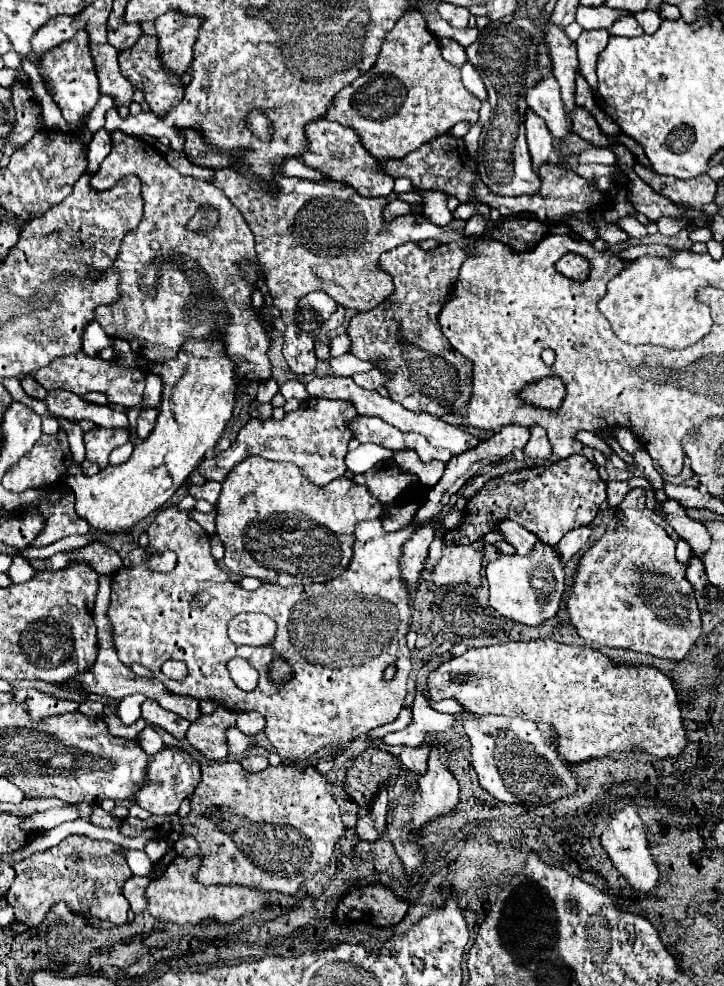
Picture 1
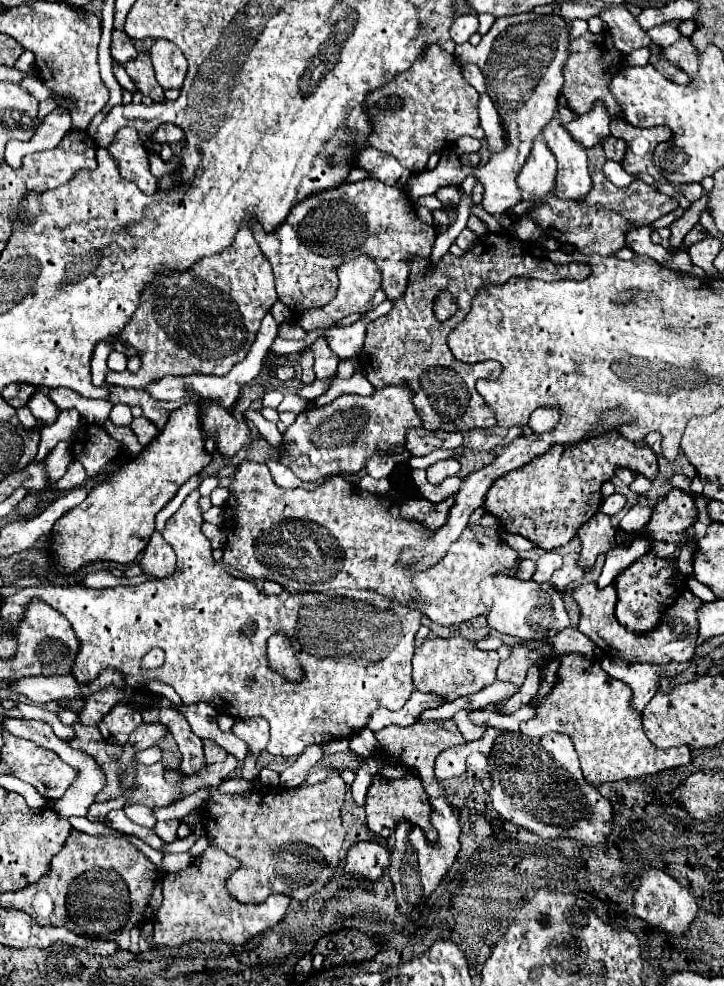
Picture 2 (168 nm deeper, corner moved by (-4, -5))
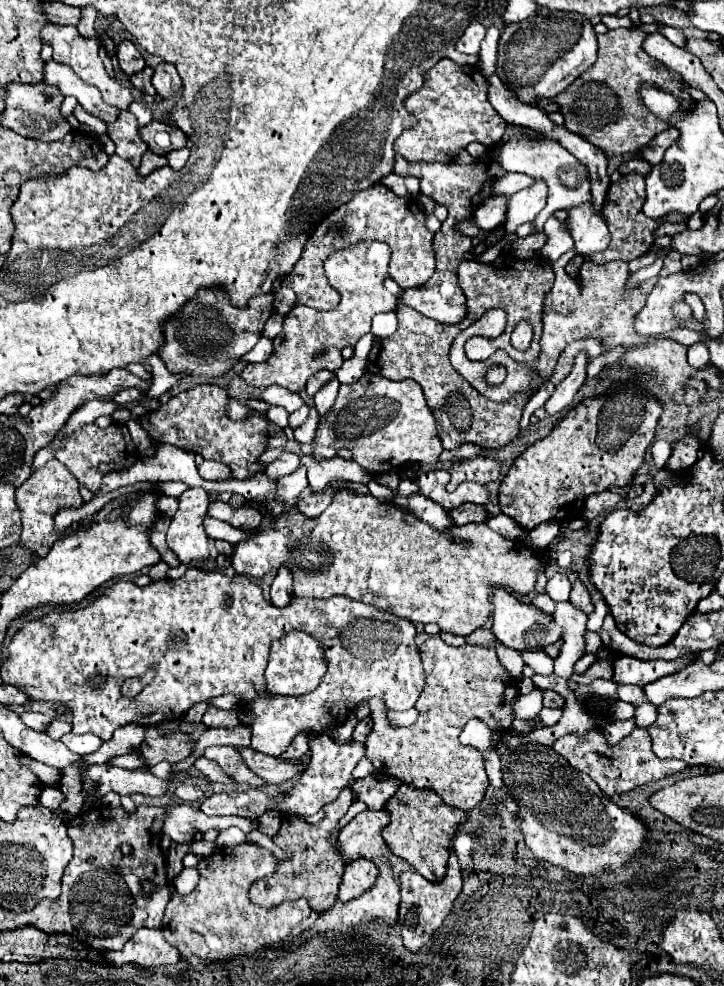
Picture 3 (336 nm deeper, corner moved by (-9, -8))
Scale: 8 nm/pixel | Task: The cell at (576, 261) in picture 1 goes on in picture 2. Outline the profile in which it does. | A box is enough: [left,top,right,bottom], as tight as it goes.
[359,231,591,431]

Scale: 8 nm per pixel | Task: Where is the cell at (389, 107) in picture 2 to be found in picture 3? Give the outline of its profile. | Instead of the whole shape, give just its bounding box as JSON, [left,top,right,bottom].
[394,58,506,162]

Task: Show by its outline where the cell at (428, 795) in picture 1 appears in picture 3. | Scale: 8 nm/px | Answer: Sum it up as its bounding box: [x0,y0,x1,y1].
[400,852,462,953]

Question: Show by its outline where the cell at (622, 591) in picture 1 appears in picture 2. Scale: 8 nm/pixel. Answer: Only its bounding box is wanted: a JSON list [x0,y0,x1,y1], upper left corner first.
[573,581,701,665]

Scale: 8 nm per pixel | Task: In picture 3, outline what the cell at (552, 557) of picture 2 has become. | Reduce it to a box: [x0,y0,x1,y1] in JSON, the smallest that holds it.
[546,574,572,602]

